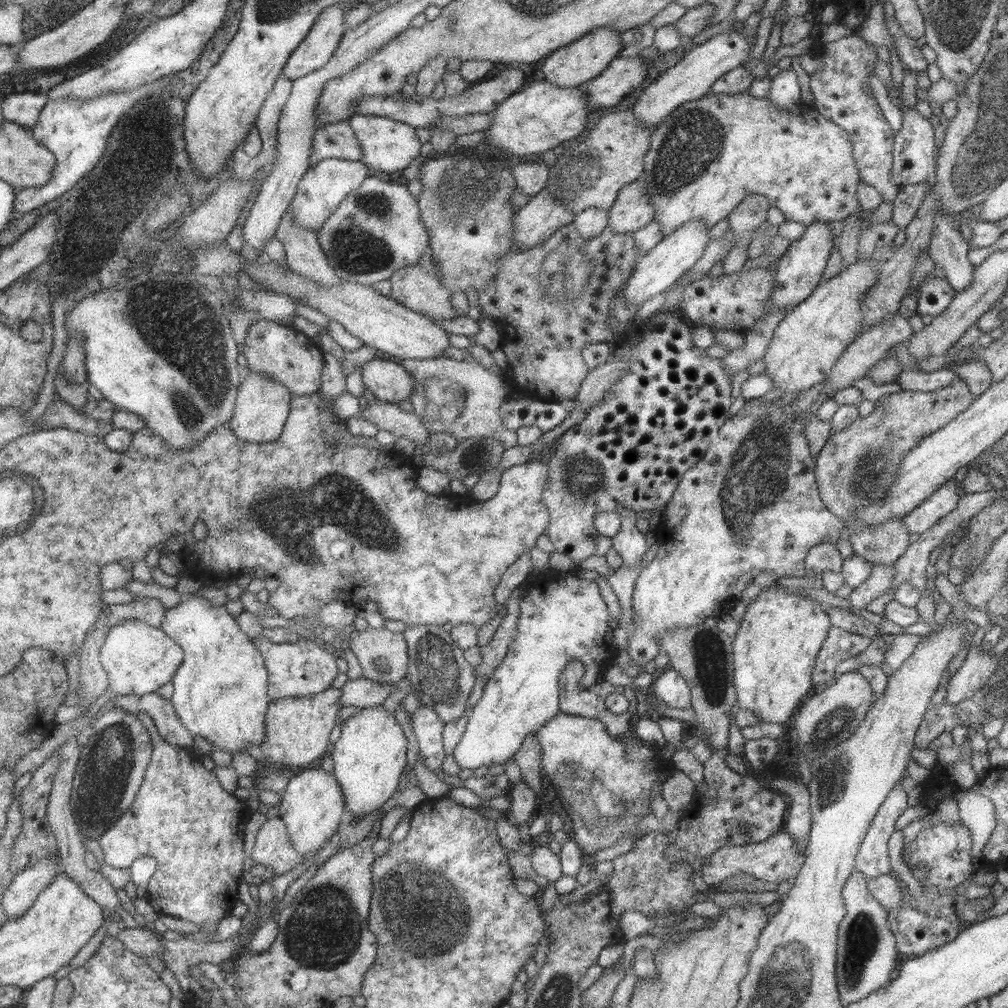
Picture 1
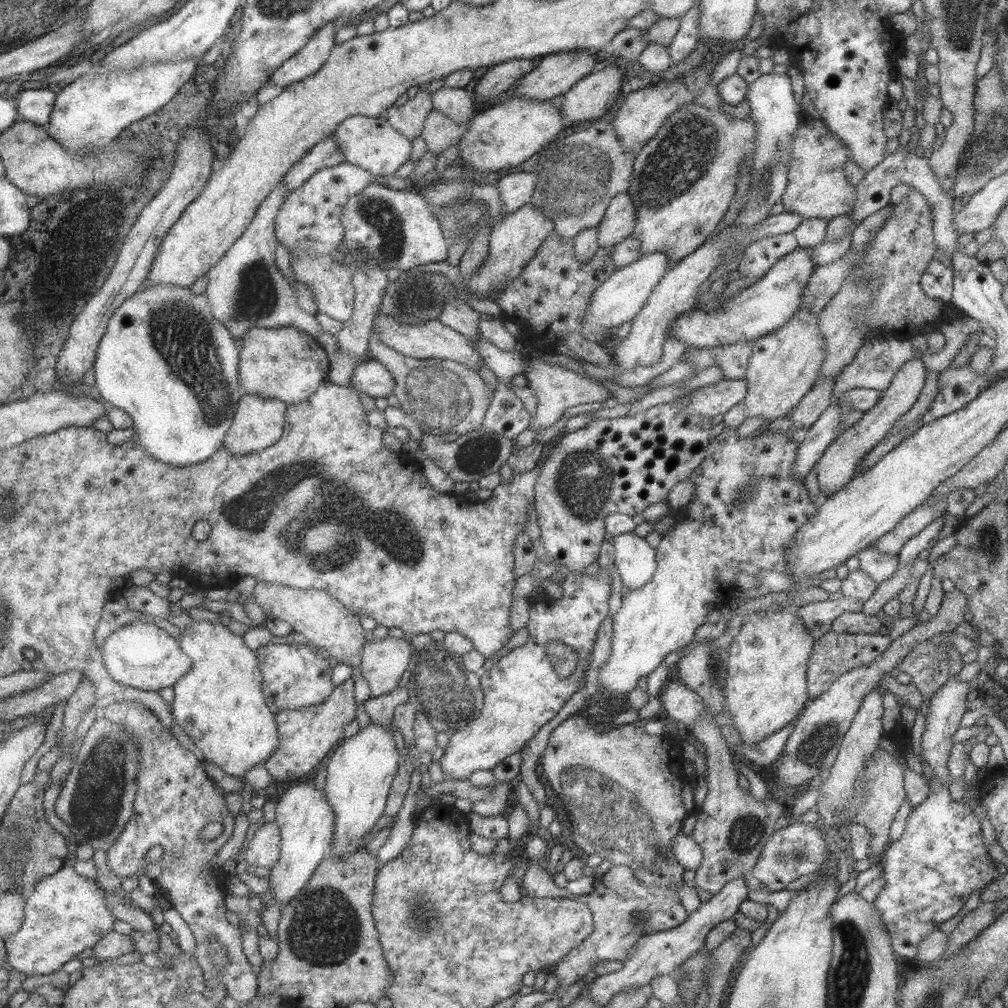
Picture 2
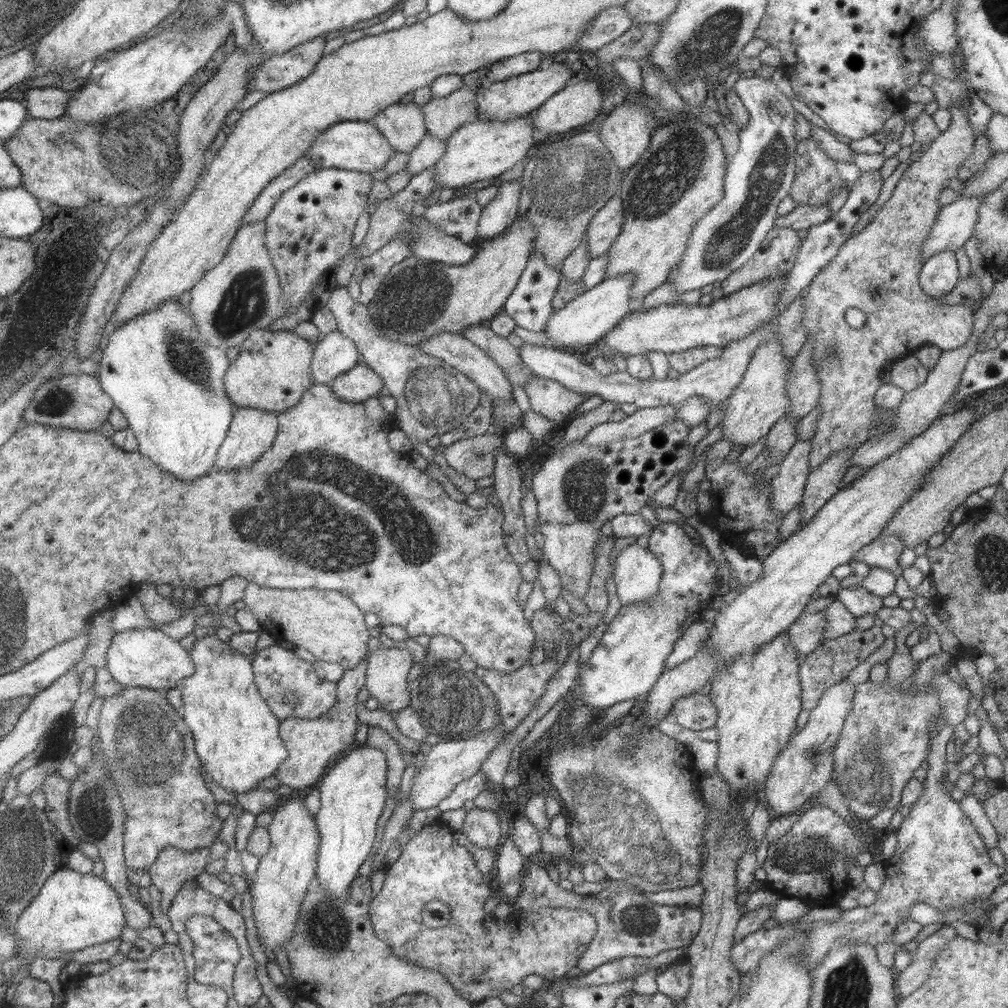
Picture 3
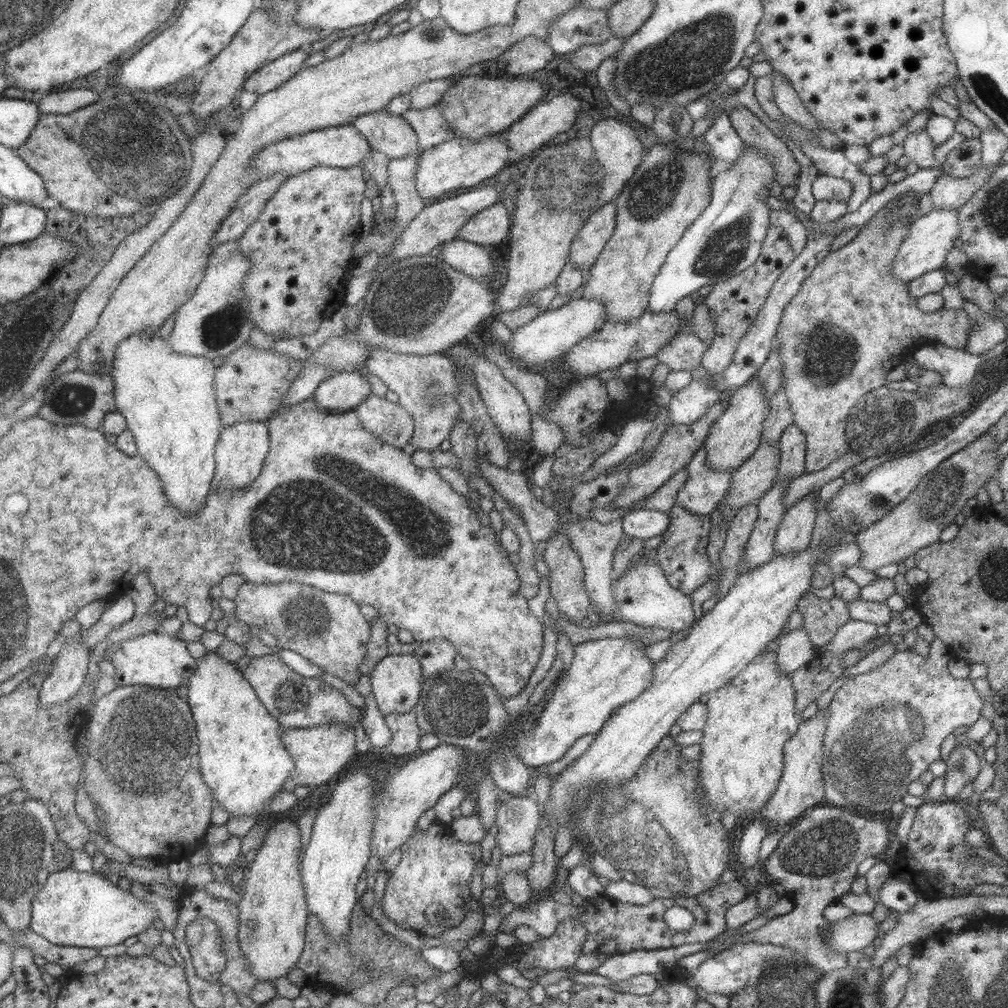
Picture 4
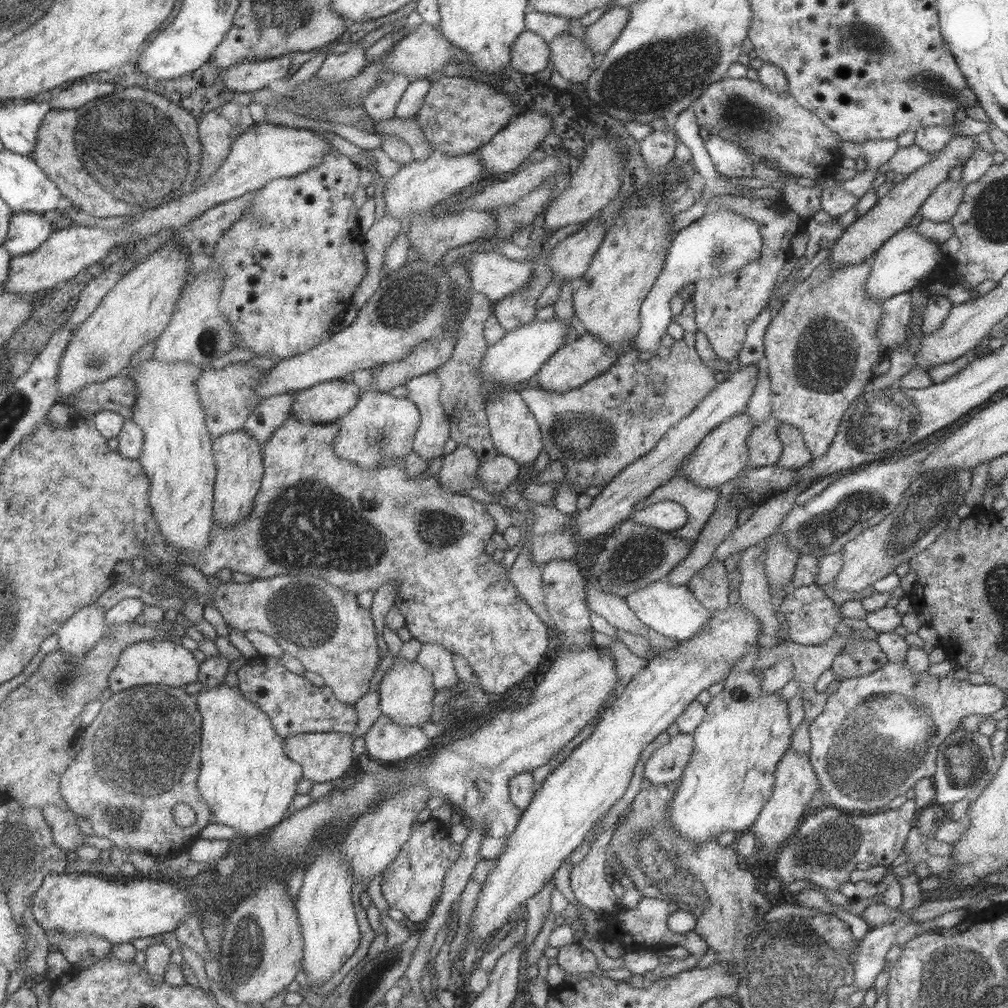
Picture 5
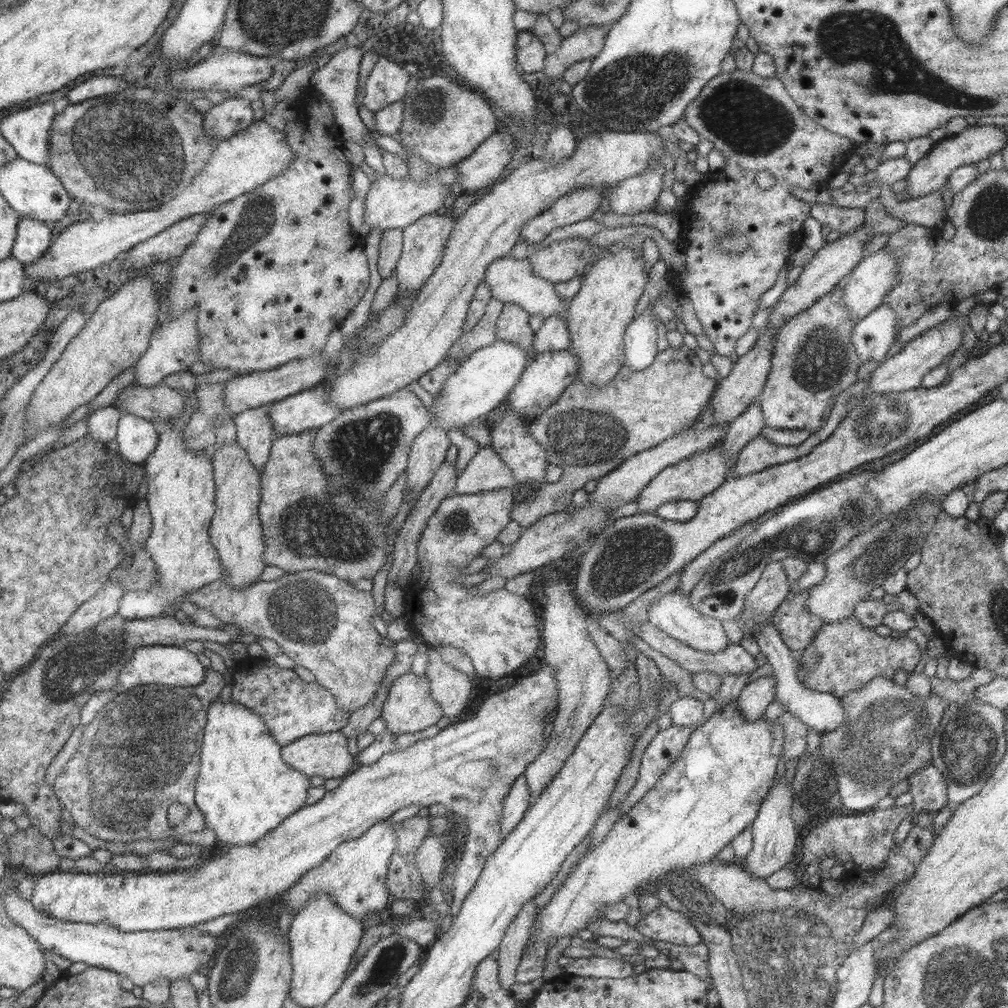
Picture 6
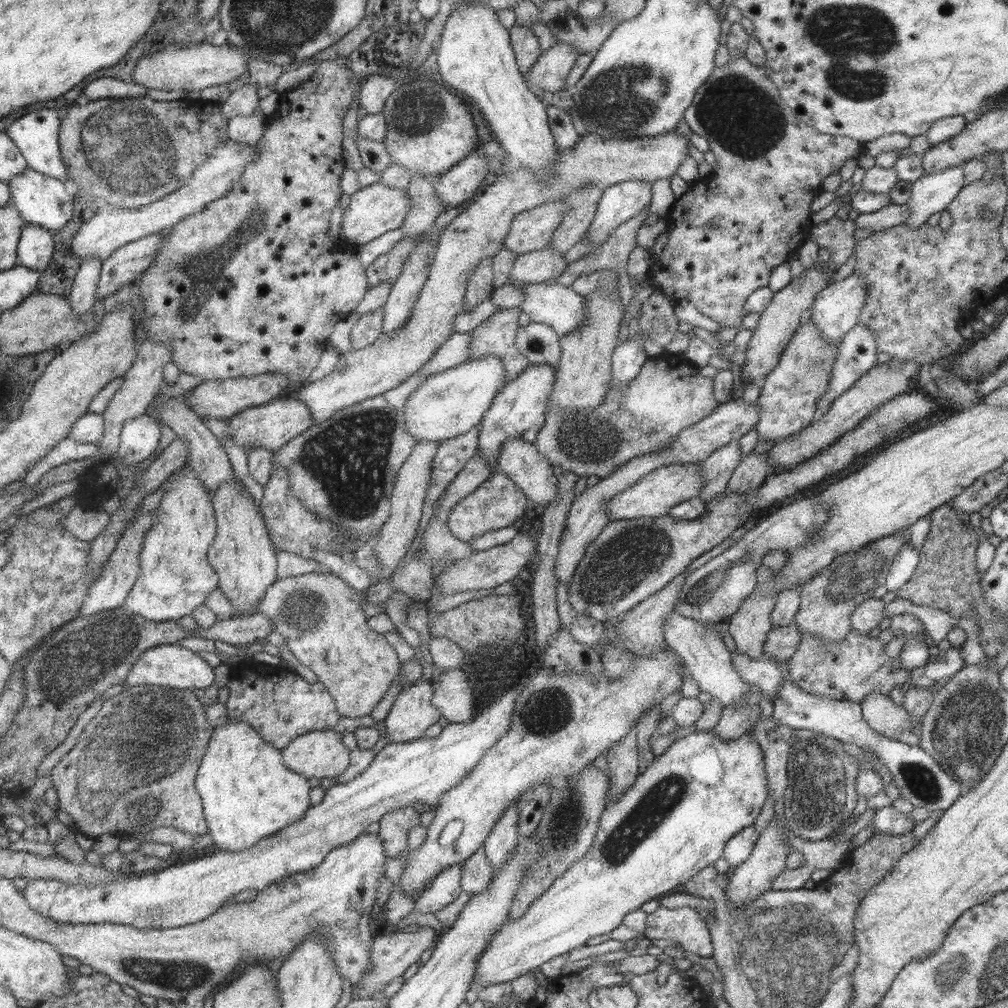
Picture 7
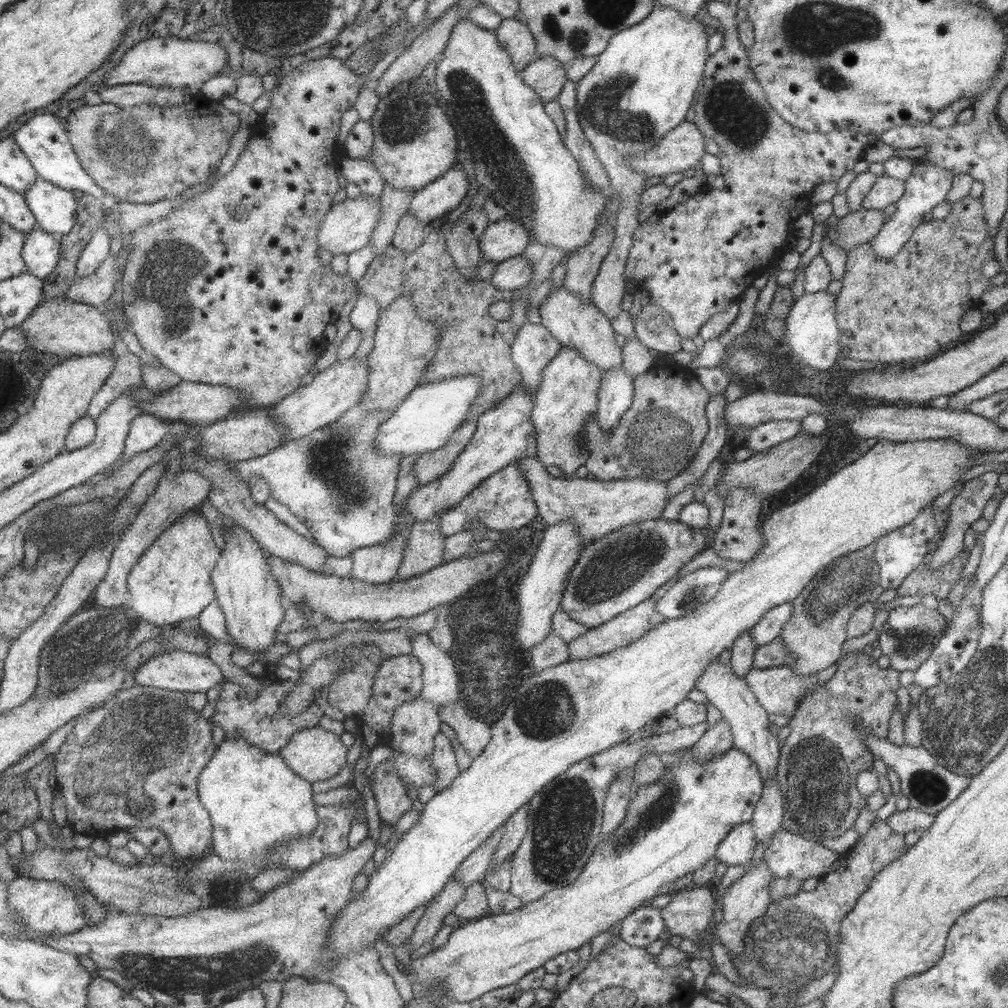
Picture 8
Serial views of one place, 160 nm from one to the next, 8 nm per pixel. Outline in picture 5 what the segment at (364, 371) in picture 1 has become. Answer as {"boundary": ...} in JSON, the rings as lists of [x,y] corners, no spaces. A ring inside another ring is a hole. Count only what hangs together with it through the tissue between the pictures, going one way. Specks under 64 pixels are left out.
{"boundary":[[[348,378],[325,381],[312,388],[297,392],[289,412],[291,416],[296,416],[297,420],[309,421],[315,424],[331,424],[355,406],[360,394],[360,389]]]}

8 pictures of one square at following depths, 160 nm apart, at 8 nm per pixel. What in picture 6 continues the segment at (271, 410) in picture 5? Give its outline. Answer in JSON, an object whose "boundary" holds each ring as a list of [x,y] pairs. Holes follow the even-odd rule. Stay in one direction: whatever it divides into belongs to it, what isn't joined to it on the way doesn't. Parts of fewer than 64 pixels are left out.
{"boundary":[[[267,405],[237,413],[231,420],[236,429],[236,442],[246,450],[250,463],[260,472],[273,443],[273,428]]]}

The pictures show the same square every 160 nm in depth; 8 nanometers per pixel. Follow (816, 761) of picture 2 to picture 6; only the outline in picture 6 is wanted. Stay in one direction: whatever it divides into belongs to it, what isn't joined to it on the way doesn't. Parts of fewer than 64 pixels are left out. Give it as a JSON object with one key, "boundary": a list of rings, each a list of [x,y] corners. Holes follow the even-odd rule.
{"boundary":[[[787,772],[782,774],[780,778],[775,779],[765,798],[761,801],[757,814],[749,826],[752,832],[752,850],[740,863],[743,870],[749,872],[749,876],[753,876],[754,879],[765,880],[767,876],[771,876],[771,874],[783,869],[786,864],[795,860],[795,848],[797,848],[795,842],[797,842],[799,832],[797,832],[796,824],[791,818],[791,803],[793,800],[791,782],[788,783],[783,775],[787,775]]]}

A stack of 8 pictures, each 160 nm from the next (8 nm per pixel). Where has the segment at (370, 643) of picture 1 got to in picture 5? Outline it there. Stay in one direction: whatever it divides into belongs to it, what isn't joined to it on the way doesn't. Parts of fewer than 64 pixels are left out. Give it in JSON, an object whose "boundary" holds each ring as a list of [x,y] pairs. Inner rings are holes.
{"boundary":[[[394,657],[393,663],[382,674],[378,683],[378,701],[382,714],[402,727],[420,727],[422,722],[428,721],[428,716],[432,714],[434,692],[431,672],[417,661],[408,661],[401,657]]]}

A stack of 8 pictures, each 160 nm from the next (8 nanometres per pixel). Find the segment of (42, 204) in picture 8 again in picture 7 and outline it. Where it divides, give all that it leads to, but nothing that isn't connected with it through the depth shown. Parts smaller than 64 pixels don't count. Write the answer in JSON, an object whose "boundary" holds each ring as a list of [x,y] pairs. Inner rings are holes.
{"boundary":[[[27,167],[20,174],[15,176],[9,187],[12,188],[12,200],[29,224],[41,225],[43,228],[55,230],[65,228],[67,222],[73,218],[75,208],[74,187],[63,180],[57,180],[53,176],[46,176],[34,168]]]}

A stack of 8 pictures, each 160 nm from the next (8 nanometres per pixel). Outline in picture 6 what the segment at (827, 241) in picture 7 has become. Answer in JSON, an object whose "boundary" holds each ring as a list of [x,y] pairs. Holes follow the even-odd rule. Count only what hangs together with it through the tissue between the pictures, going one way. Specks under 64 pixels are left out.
{"boundary":[[[813,203],[810,206],[809,217],[814,218],[820,224],[826,224],[833,230],[846,233],[863,223],[865,215],[864,208]]]}

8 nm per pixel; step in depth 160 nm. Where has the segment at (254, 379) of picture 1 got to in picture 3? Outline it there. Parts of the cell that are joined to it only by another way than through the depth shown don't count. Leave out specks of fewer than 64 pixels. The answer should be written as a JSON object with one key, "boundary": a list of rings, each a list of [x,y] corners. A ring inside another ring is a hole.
{"boundary":[[[261,408],[234,409],[231,425],[216,452],[214,466],[222,471],[252,466],[255,460],[272,446],[275,435],[277,435],[277,413]]]}

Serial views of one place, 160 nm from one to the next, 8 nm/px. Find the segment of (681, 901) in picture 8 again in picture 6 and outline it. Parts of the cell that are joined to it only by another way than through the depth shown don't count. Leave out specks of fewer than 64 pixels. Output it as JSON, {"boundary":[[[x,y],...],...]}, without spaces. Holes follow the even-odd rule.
{"boundary":[[[665,905],[653,908],[645,918],[640,918],[634,928],[652,941],[663,940],[685,946],[695,946],[702,942],[697,929],[687,918],[681,915],[681,912],[673,911]]]}

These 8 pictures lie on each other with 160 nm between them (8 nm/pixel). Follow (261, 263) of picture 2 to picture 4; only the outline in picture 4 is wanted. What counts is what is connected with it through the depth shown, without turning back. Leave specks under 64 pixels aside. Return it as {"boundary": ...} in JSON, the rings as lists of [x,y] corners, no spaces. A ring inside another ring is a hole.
{"boundary":[[[238,239],[219,243],[212,249],[202,281],[191,298],[175,311],[175,322],[167,342],[176,353],[201,356],[214,362],[229,356],[247,341],[254,326],[242,284],[249,271],[250,260],[242,255]]]}

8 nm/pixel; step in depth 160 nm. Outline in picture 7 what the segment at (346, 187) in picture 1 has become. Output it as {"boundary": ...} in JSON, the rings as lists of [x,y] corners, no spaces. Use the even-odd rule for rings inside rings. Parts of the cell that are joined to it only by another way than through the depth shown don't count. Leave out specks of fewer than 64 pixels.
{"boundary":[[[323,60],[319,62],[319,66],[315,70],[312,76],[306,81],[301,82],[297,87],[289,91],[283,92],[279,96],[278,106],[275,111],[270,115],[266,116],[266,125],[261,138],[253,144],[253,148],[256,150],[258,156],[256,160],[253,160],[249,164],[245,165],[241,177],[237,183],[231,185],[230,191],[221,198],[210,202],[205,206],[201,212],[186,216],[181,219],[179,223],[173,225],[169,231],[165,230],[166,238],[162,242],[160,249],[158,250],[155,260],[137,277],[134,281],[135,284],[139,285],[139,298],[143,302],[143,309],[141,310],[141,324],[145,326],[147,339],[154,341],[161,341],[162,343],[171,345],[172,348],[172,360],[173,364],[181,370],[181,373],[199,377],[201,380],[222,380],[222,379],[235,379],[239,377],[251,378],[251,376],[261,376],[261,374],[278,374],[279,376],[285,376],[285,380],[289,381],[287,387],[292,386],[292,384],[301,384],[301,381],[306,380],[311,371],[317,366],[319,362],[319,357],[321,351],[328,342],[328,336],[331,334],[333,327],[340,320],[343,320],[351,311],[355,310],[356,306],[361,302],[361,299],[365,296],[368,289],[365,268],[361,265],[361,262],[355,257],[354,253],[347,254],[340,249],[339,243],[332,243],[327,232],[329,232],[329,216],[331,216],[331,210],[335,208],[335,204],[339,202],[339,197],[341,196],[341,187],[339,185],[341,178],[341,170],[346,167],[344,158],[342,157],[342,138],[344,135],[344,128],[342,127],[342,122],[344,119],[344,114],[347,112],[349,103],[352,101],[353,93],[356,88],[359,87],[361,81],[359,81],[359,76],[348,69],[347,65],[343,61],[338,60]]]}

